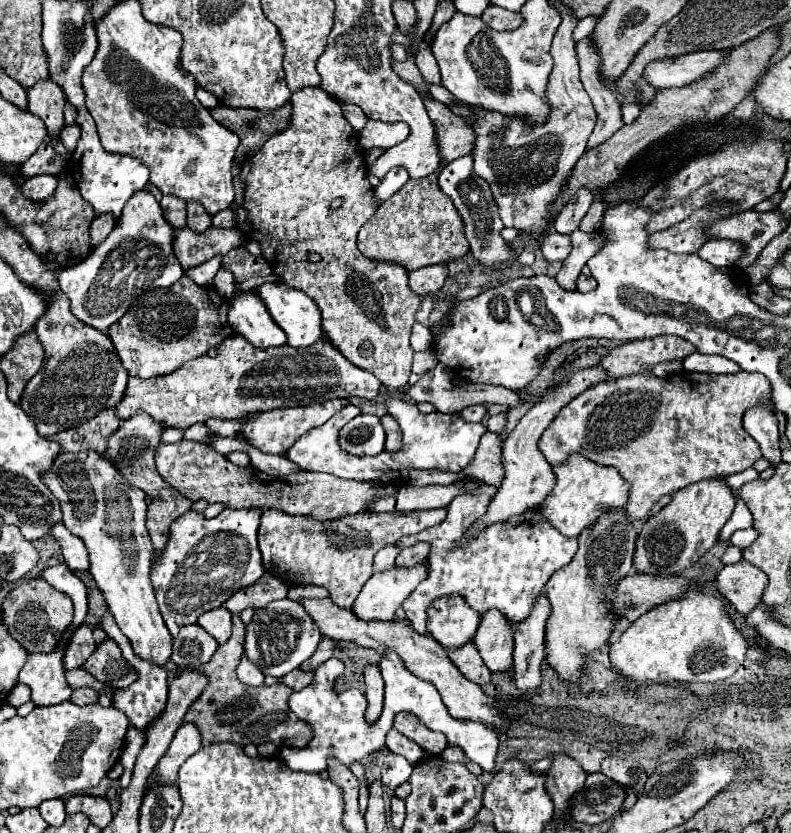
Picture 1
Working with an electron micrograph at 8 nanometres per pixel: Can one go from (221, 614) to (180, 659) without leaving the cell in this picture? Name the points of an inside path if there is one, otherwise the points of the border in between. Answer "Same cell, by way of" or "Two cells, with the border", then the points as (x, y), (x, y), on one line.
Two cells, with the border (197, 622), (219, 644)

